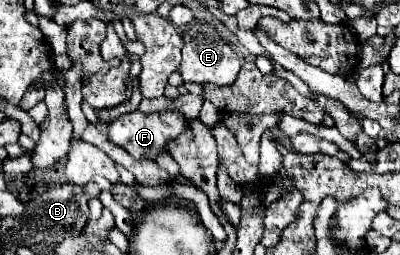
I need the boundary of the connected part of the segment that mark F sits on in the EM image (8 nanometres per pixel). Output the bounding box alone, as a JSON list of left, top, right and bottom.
[108,109,188,161]

